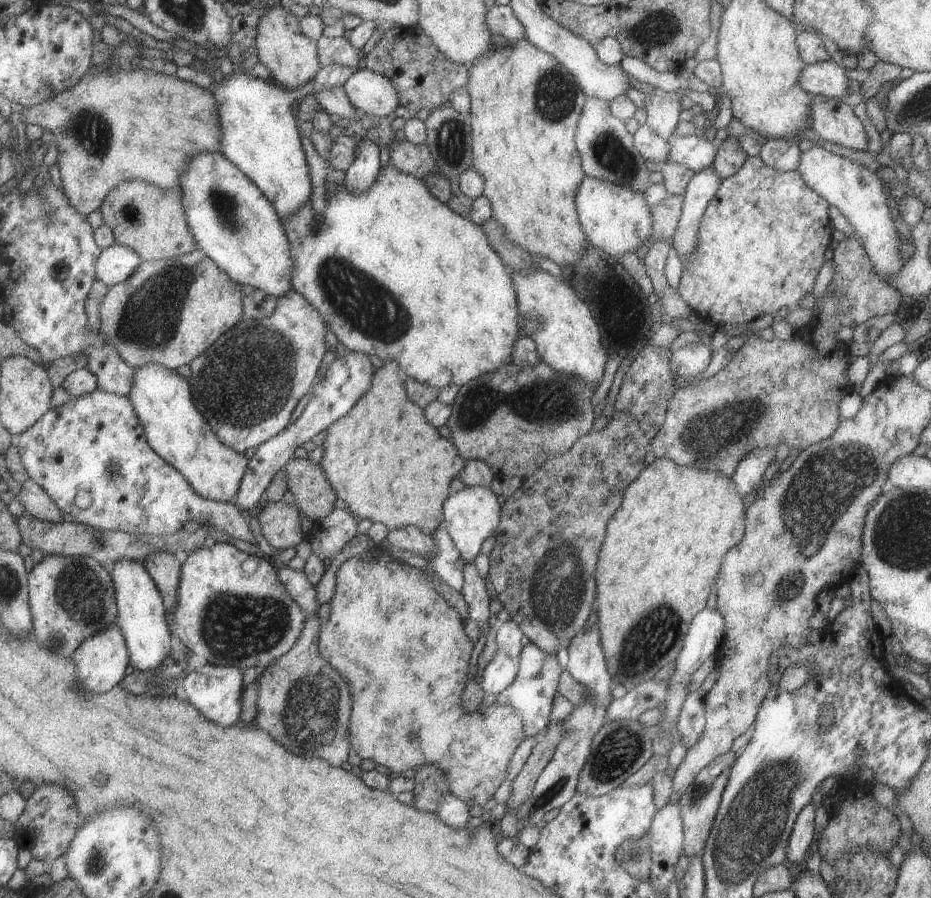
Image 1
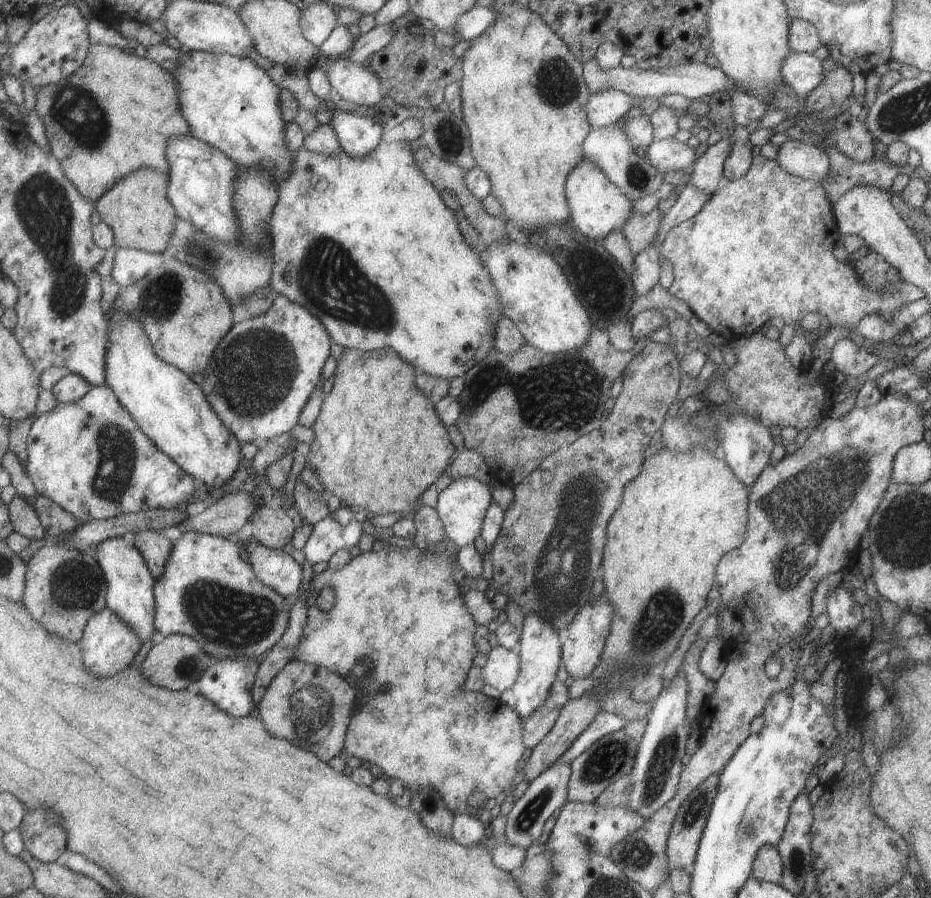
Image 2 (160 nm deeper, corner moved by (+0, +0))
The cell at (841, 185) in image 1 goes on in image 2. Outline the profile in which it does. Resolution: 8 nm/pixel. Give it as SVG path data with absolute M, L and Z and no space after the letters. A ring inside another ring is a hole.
M804 138L800 141L789 139L778 148L774 162L785 173L818 183L829 174L829 160L825 152Z

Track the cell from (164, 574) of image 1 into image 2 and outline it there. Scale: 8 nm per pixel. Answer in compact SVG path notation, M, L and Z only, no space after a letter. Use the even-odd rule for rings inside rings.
M145 530L135 533L134 546L143 558L152 578L159 578L165 568L167 556L171 552L172 544L169 540L160 531Z

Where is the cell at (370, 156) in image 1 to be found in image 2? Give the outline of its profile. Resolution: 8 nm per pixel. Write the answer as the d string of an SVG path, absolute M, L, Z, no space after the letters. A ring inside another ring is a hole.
M334 110L330 126L342 151L353 160L367 156L379 144L383 135L379 124L373 120L372 113L365 116L357 112Z

